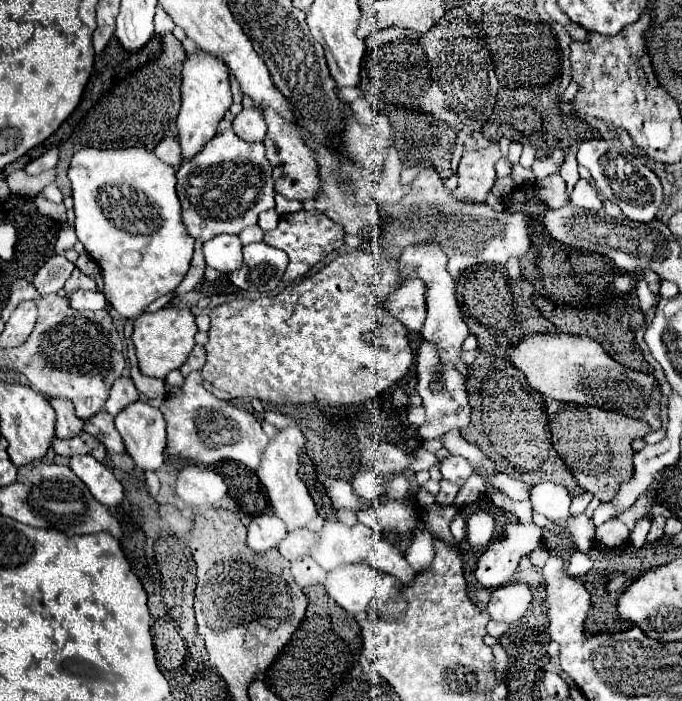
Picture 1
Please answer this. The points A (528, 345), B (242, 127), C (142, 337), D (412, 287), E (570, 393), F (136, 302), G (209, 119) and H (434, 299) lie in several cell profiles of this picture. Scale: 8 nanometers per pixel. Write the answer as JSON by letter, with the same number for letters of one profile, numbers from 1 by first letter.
{"A":1,"B":2,"C":3,"D":4,"E":1,"F":5,"G":6,"H":7}

